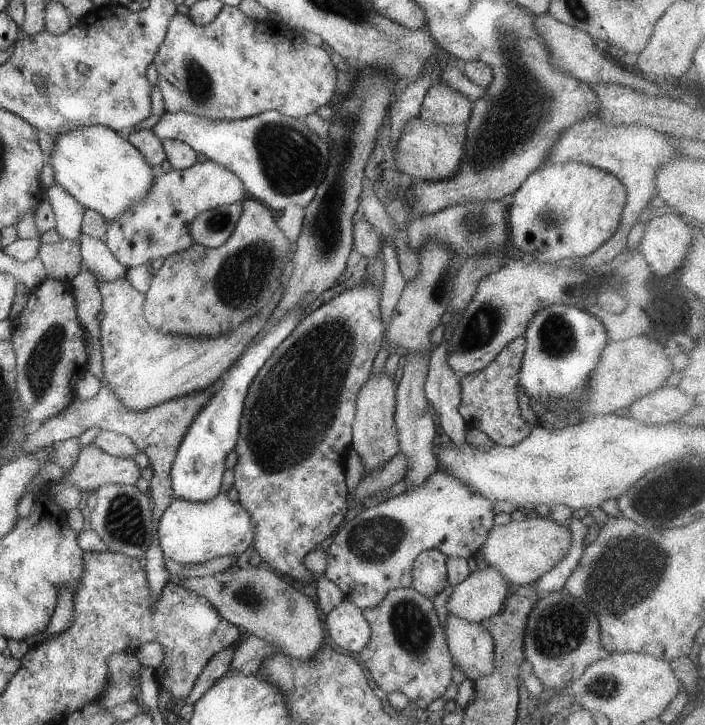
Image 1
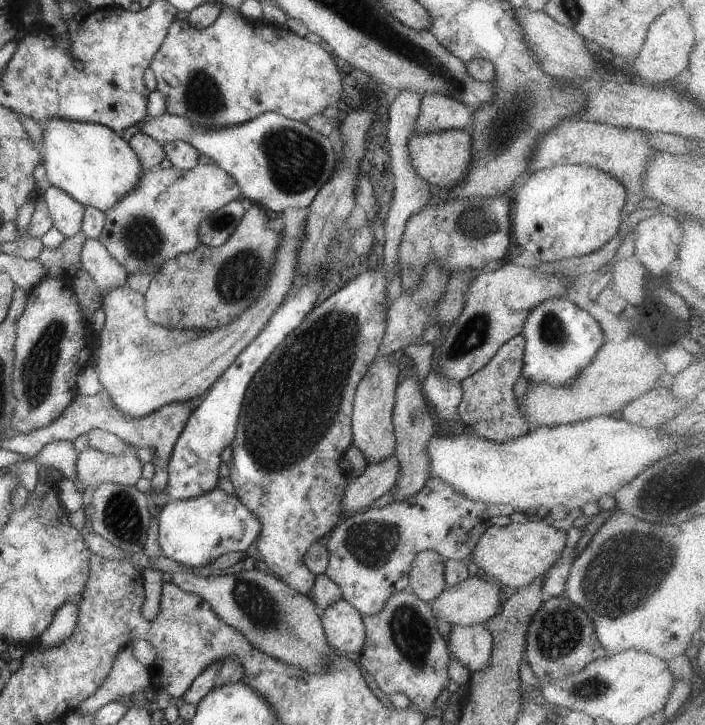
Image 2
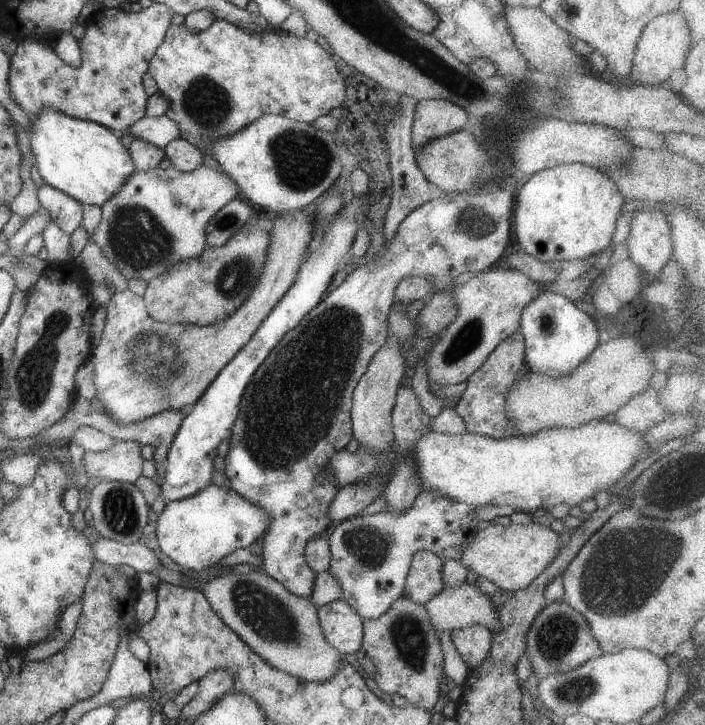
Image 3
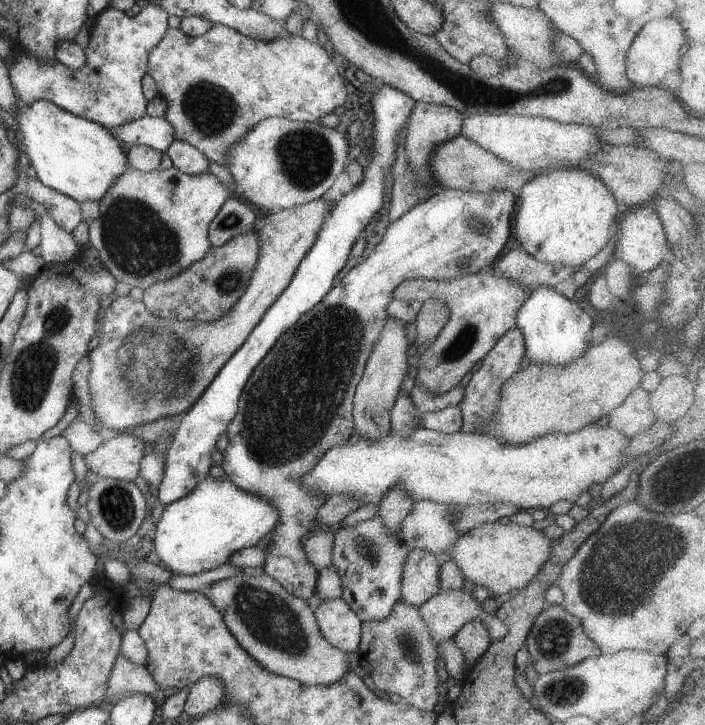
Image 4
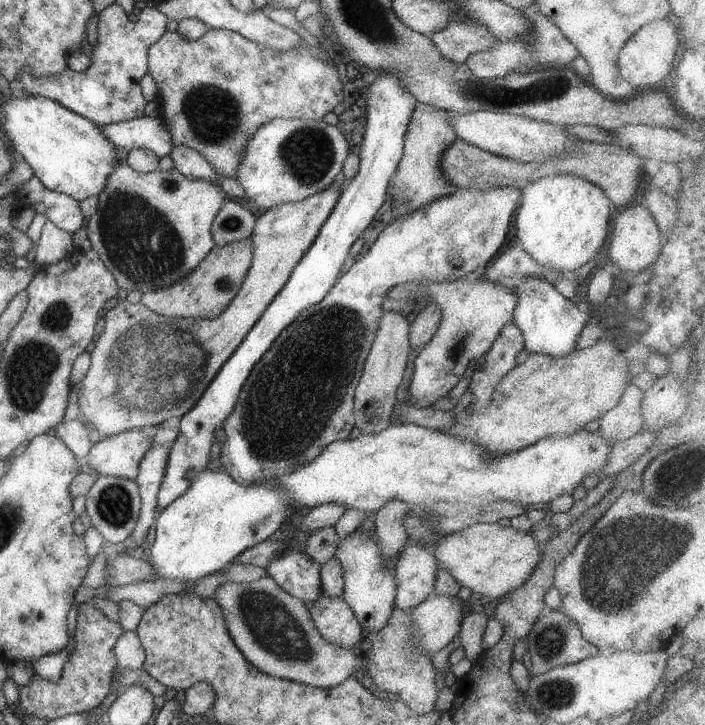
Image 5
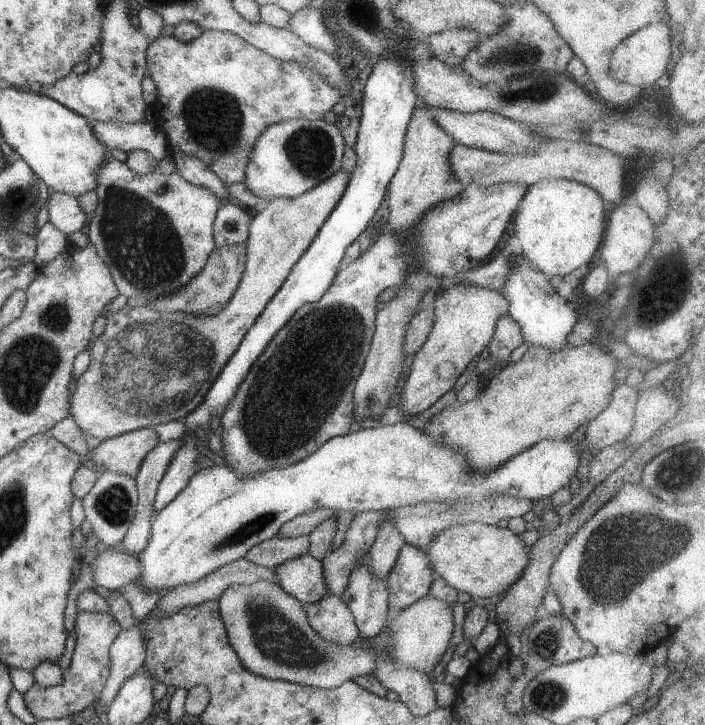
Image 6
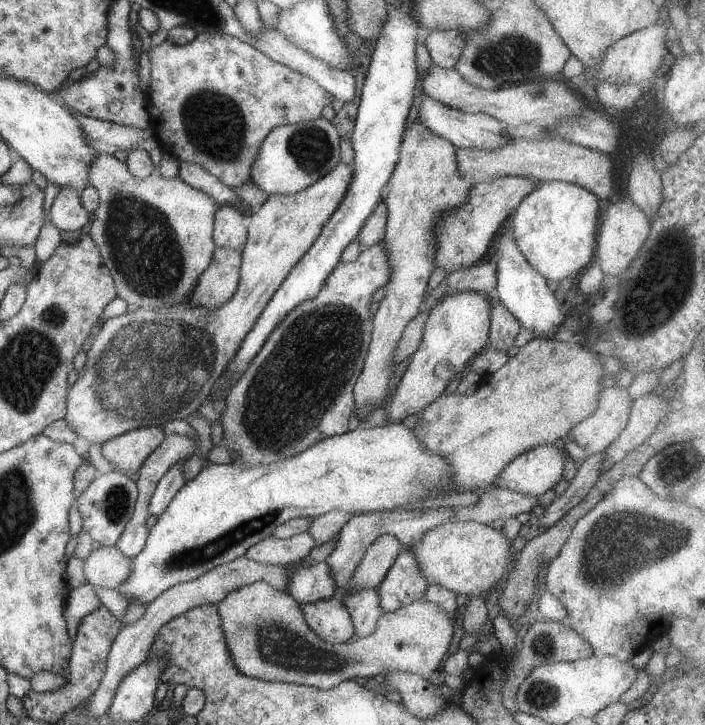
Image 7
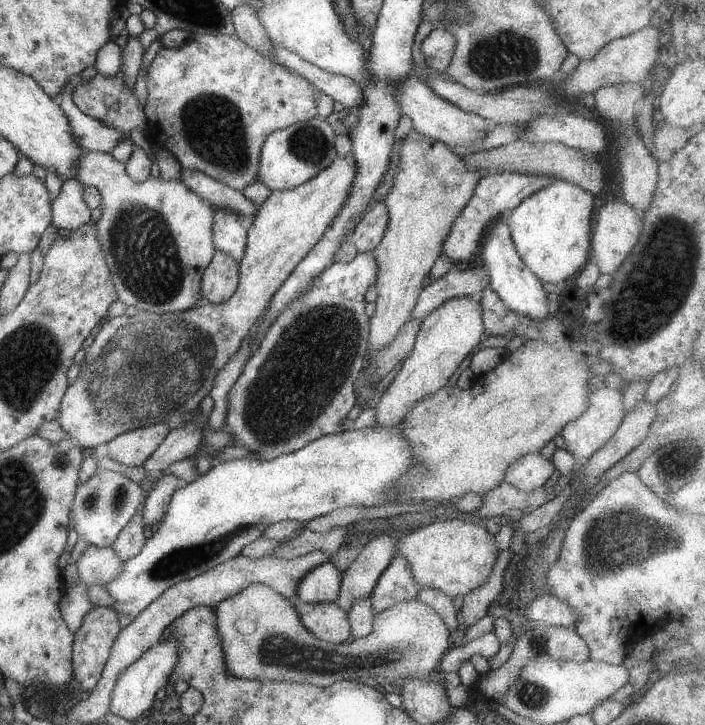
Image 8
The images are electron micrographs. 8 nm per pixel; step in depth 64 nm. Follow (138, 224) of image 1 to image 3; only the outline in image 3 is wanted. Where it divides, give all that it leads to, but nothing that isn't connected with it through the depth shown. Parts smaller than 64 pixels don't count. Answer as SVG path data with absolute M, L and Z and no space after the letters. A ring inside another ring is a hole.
M171 164L164 169L158 166L153 170L135 171L125 178L123 186L111 195L101 206L101 220L91 232L90 242L95 242L103 252L105 260L119 270L125 280L137 278L141 282L149 282L157 274L163 274L183 258L188 260L200 255L205 244L205 224L224 204L239 194L235 182L223 172L201 165L191 172L176 170Z

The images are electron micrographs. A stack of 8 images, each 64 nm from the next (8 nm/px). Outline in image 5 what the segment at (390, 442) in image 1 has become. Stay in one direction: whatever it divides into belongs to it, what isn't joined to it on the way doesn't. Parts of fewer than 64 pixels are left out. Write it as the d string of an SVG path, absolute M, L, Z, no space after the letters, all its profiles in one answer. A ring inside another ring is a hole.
M382 312L379 326L375 332L370 350L364 361L361 377L354 389L352 397L352 414L354 426L361 433L377 434L384 430L389 422L393 406L395 406L395 392L399 386L407 360L408 352L408 327L406 316L399 312Z

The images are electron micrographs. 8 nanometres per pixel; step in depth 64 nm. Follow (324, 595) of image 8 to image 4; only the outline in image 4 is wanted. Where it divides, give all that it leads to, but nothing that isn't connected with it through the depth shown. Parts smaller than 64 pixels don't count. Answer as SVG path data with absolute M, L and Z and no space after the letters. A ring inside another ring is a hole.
M440 189L438 193L417 203L401 218L386 226L381 240L377 242L371 254L356 266L352 266L347 274L339 277L339 282L335 283L313 308L301 314L299 320L277 338L271 350L259 360L259 364L249 374L237 401L237 412L227 424L227 448L222 452L220 466L239 490L265 498L277 510L279 518L271 530L271 543L267 546L262 569L291 596L313 601L318 570L307 560L300 539L317 525L315 512L325 502L323 496L309 494L299 484L299 478L319 462L326 450L347 444L347 439L354 432L354 388L383 330L383 324L388 317L385 308L392 299L393 289L403 280L458 279L491 267L507 242L516 198L516 193L508 189L488 192Z

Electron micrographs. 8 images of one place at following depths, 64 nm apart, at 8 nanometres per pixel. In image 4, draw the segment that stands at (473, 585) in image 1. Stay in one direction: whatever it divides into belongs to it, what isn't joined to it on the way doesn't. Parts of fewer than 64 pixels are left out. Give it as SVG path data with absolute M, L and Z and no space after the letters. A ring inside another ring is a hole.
M462 589L439 591L435 596L428 598L423 604L418 606L419 616L427 626L427 632L431 636L431 640L439 645L443 640L450 640L455 634L472 619L479 619L485 626L490 642L494 642L503 638L506 634L505 624L500 623L495 615L490 616L481 611L480 603L476 602L471 594L466 594Z

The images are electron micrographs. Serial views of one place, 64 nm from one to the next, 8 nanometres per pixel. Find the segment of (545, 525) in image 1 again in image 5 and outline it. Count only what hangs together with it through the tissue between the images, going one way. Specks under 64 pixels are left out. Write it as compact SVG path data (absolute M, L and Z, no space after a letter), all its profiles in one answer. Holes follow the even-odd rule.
M477 523L448 533L430 551L459 586L487 598L499 598L521 586L541 560L541 544L527 533L498 523Z

